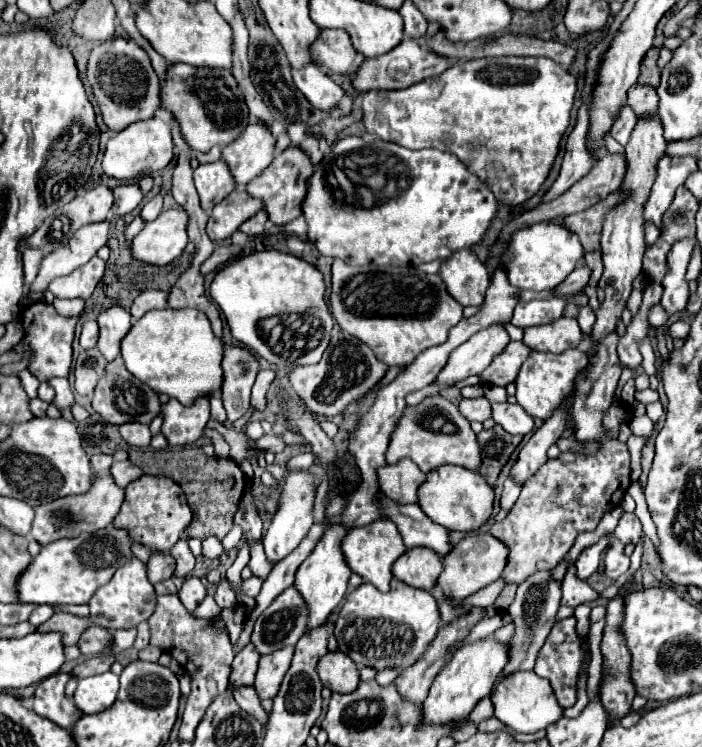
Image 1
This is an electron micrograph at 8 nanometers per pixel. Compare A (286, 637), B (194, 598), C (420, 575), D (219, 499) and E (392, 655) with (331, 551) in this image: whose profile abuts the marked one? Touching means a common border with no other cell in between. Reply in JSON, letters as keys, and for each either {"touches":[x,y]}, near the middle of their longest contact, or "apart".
{"A":{"touches":[305,606]},"B":"apart","C":"apart","D":"apart","E":{"touches":[342,604]}}

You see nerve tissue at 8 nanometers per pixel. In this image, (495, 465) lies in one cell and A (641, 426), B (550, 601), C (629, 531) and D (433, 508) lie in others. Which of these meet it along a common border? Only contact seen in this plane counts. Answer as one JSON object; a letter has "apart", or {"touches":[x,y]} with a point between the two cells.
{"A":"apart","B":"apart","C":"apart","D":{"touches":[484,479]}}

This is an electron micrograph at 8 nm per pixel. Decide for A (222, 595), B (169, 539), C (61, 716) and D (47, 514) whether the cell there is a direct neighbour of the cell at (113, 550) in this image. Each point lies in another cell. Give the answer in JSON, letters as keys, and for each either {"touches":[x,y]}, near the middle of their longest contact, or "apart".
{"A":"apart","B":{"touches":[124,529]},"C":"apart","D":{"touches":[77,535]}}

